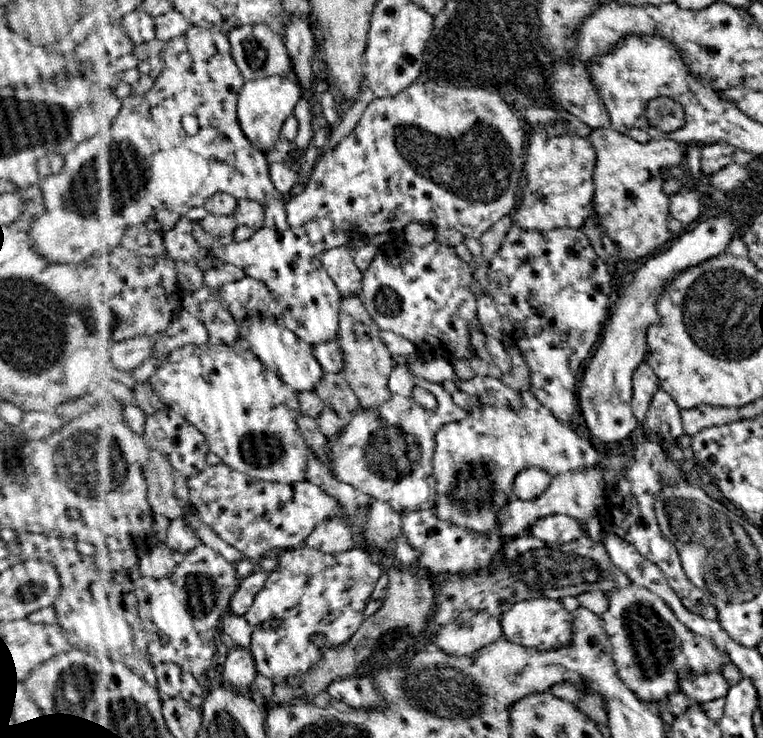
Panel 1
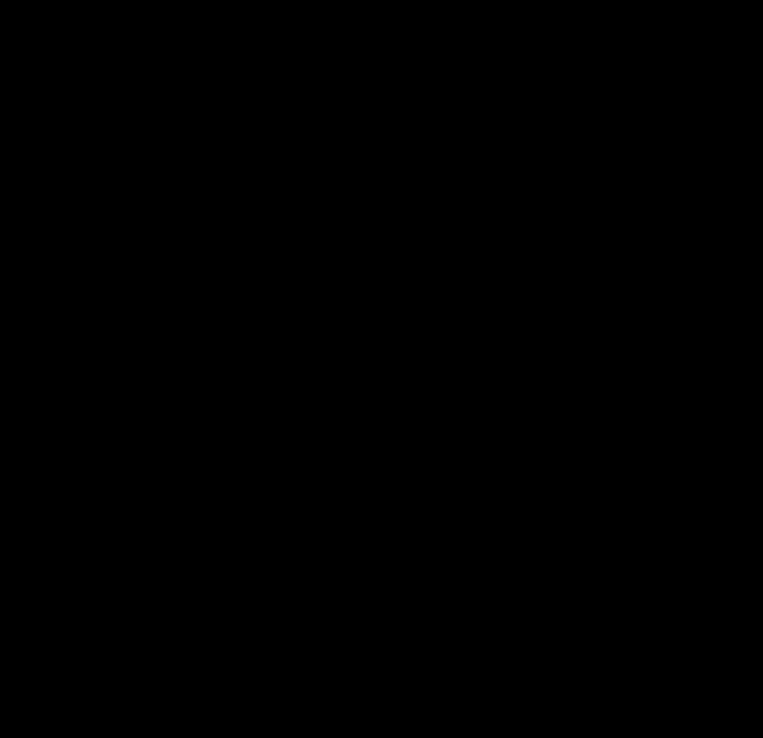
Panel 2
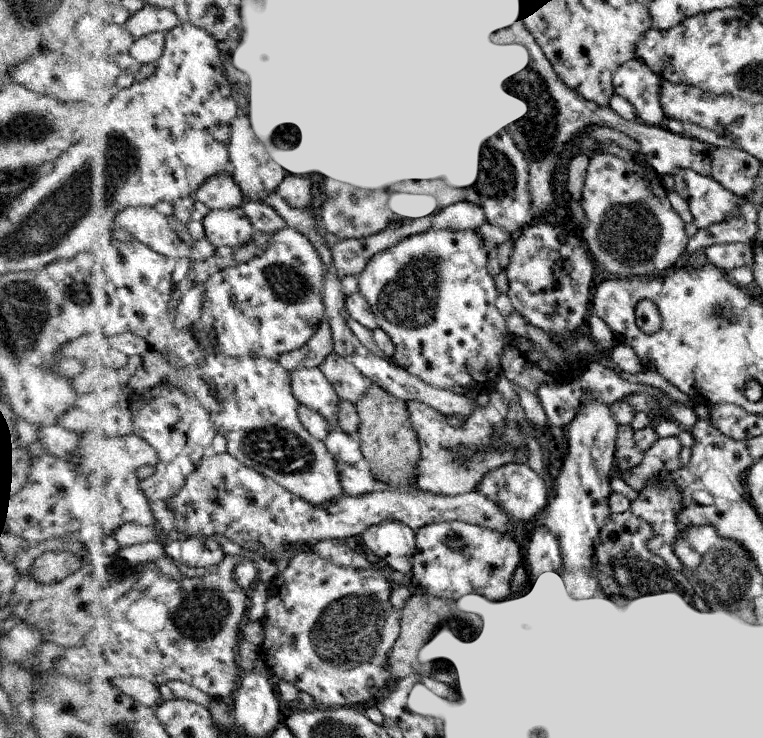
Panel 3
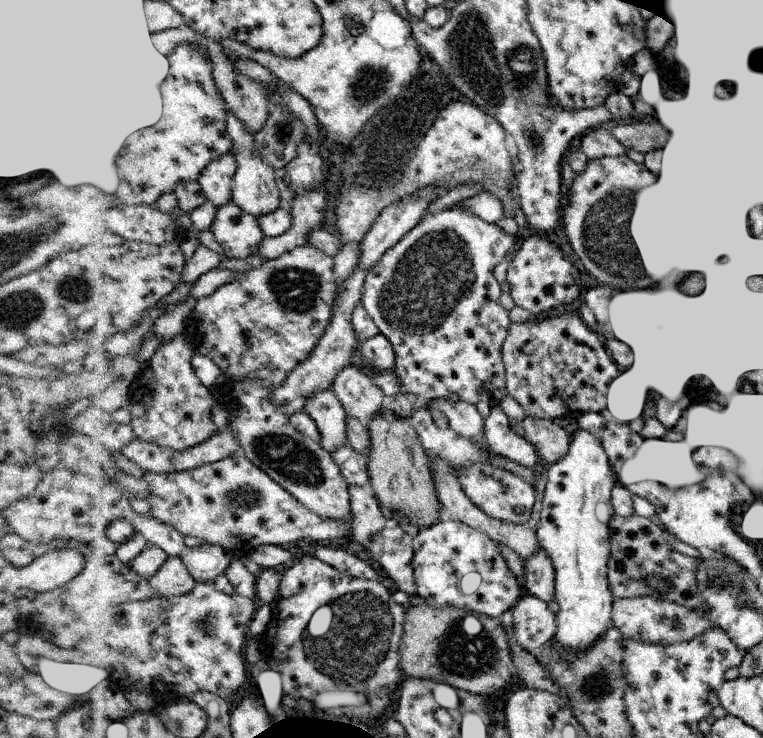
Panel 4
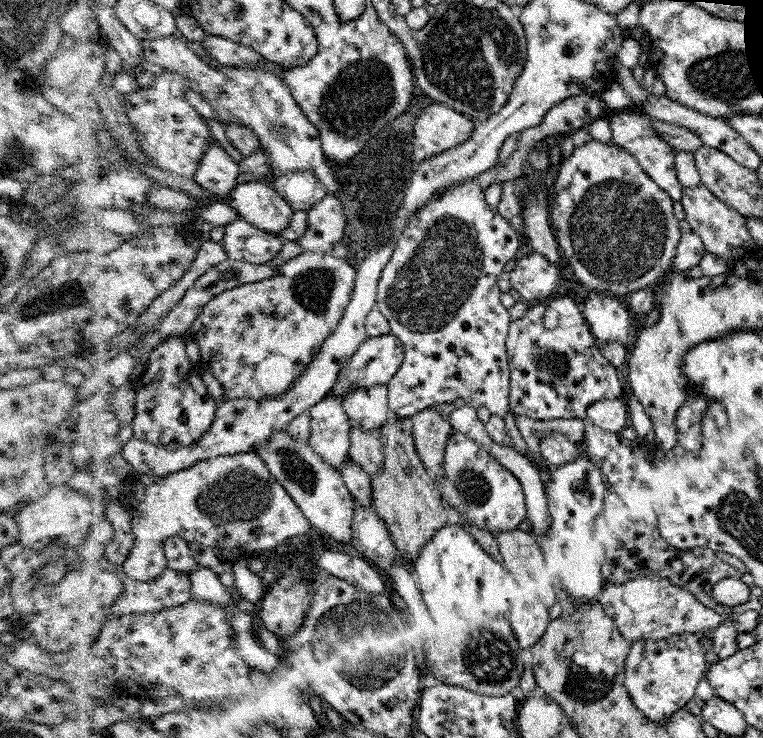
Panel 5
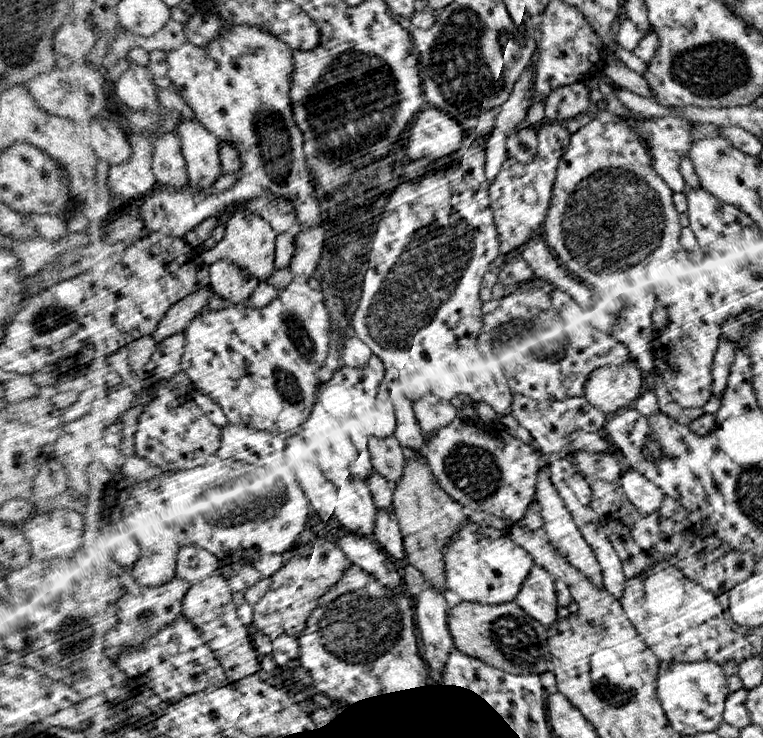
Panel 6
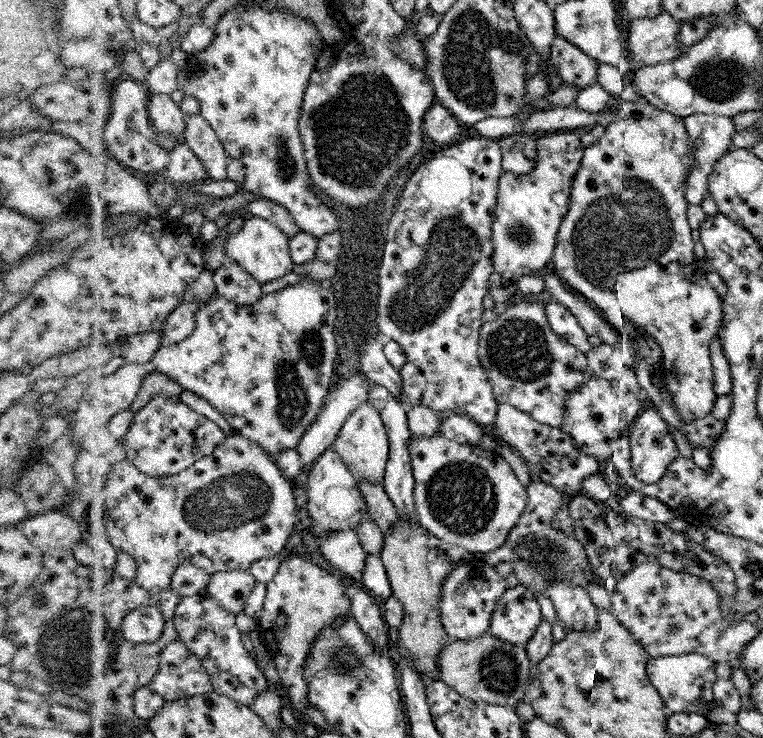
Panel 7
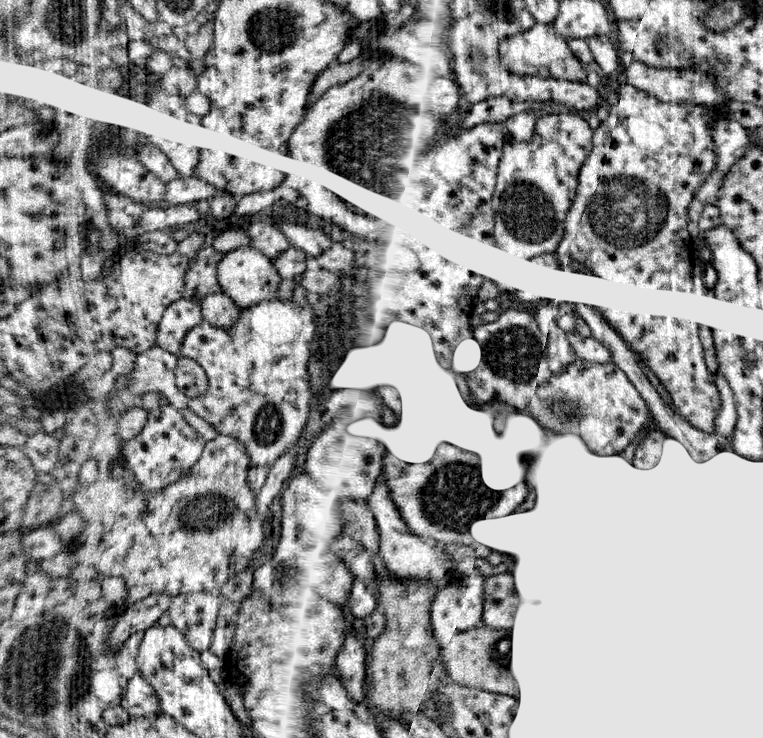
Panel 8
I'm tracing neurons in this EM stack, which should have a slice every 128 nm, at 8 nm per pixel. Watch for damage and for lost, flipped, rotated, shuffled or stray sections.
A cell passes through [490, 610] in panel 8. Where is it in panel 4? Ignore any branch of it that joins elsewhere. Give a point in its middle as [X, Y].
[535, 625]

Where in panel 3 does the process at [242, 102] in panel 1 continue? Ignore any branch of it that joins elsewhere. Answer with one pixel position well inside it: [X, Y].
[258, 168]

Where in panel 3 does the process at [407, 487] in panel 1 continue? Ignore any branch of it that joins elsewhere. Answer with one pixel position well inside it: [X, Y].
[440, 472]

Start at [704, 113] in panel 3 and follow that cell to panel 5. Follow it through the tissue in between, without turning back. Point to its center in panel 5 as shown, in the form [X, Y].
[760, 134]

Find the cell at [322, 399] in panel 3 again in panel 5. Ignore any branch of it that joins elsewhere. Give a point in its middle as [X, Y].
[331, 429]

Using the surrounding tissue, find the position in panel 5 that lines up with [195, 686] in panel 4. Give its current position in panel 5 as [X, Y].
[195, 687]

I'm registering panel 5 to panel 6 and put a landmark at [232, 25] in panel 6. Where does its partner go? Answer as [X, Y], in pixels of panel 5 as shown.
[237, 36]

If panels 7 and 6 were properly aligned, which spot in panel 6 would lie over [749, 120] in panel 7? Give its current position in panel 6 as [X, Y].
[732, 113]

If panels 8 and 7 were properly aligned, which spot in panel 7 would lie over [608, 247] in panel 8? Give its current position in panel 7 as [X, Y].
[604, 280]

